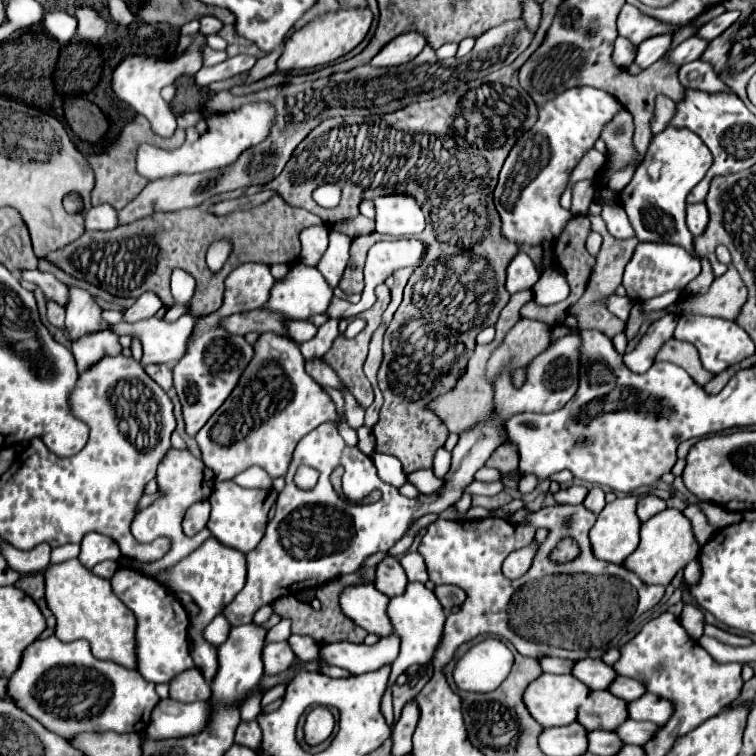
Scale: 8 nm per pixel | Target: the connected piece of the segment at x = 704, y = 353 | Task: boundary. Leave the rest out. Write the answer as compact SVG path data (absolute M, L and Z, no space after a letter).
M682 315L678 321L678 327L674 331L674 339L688 341L688 343L696 345L696 349L700 353L702 367L710 373L720 373L726 367L740 363L742 359L746 359L748 355L754 353L754 343L748 337L748 333L744 329L740 329L740 325L736 325L734 321L724 321L724 319L714 319L714 317Z

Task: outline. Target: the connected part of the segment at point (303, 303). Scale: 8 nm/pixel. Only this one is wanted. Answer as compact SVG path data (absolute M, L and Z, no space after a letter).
M296 263L290 267L290 271L284 279L278 279L274 283L274 287L270 291L270 299L264 305L264 309L282 313L284 317L290 317L290 319L308 319L312 315L326 315L332 297L334 297L334 293L330 291L328 283L324 281L322 273L318 273L316 267Z

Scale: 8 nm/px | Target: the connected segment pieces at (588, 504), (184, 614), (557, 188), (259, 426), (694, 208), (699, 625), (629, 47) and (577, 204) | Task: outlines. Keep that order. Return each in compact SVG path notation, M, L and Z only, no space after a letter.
M594 487L588 491L586 499L584 499L584 507L590 509L592 513L600 513L604 509L604 491L600 487Z
M122 567L110 579L116 597L136 615L136 651L138 671L150 683L170 683L176 675L194 667L188 653L188 611L180 605L180 599L160 585L156 579L142 575L130 567Z
M592 87L568 89L540 107L536 125L512 147L494 189L494 205L502 219L500 231L504 239L518 247L536 247L546 239L554 241L560 237L566 223L574 217L560 205L560 197L568 189L570 175L586 151L590 151L598 141L602 125L612 119L620 107L622 105L616 97Z
M268 331L260 335L254 349L256 349L256 357L244 371L244 377L240 377L240 383L230 393L228 401L224 401L224 405L208 419L208 423L196 435L198 447L202 451L202 461L216 473L218 481L228 481L252 465L262 467L272 479L284 477L298 441L324 421L338 423L334 403L320 389L320 385L304 371L304 357L296 341Z
M704 203L700 205L688 205L686 207L686 225L694 233L694 237L700 237L706 231L708 225L708 209Z
M684 605L684 611L680 615L680 623L686 629L686 633L690 637L694 637L696 641L702 637L702 629L704 629L704 615L700 609L696 609L694 605Z
M618 37L616 43L614 43L614 53L612 53L612 59L618 67L630 67L636 59L636 45L624 37Z
M578 181L570 189L572 189L572 213L586 215L590 203L596 199L596 189L592 187L592 181Z

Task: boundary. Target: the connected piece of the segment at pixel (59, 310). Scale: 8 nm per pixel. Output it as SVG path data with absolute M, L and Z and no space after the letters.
M46 301L46 307L48 307L48 321L54 325L54 327L60 327L64 329L64 307L58 305L56 301Z

